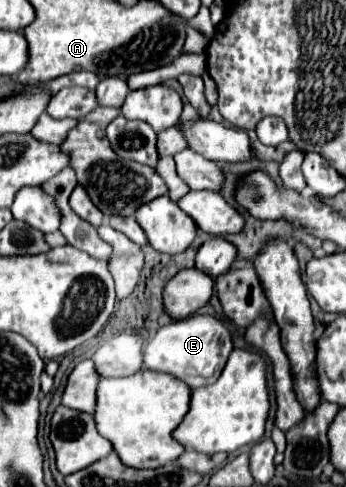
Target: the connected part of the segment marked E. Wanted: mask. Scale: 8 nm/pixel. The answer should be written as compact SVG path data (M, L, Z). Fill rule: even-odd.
M192 315L160 327L158 333L148 339L144 347L144 365L152 371L178 375L178 379L186 381L190 387L204 387L220 377L232 349L232 335L220 319L214 315Z

